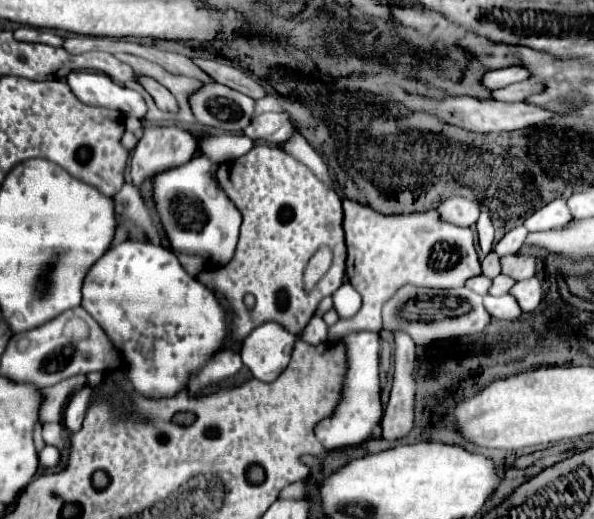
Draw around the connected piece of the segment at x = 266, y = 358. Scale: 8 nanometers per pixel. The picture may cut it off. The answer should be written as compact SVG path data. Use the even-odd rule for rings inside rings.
M276 322L254 328L242 342L242 362L260 382L272 382L288 366L296 334Z

